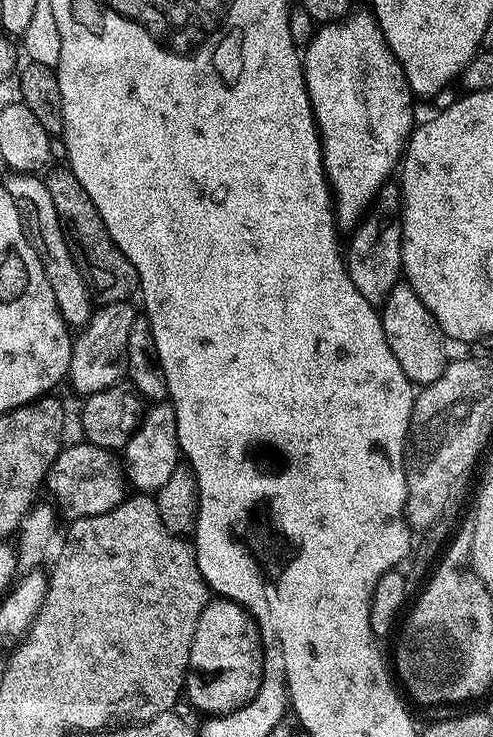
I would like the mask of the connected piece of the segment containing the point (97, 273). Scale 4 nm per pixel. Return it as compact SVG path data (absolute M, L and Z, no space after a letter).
M56 166L47 173L46 183L50 190L50 198L54 201L54 210L58 210L60 227L64 230L68 249L82 278L88 283L89 293L101 305L127 301L128 295L131 292L133 295L138 288L136 267L126 258L126 254L122 254L122 250L118 250L114 238L110 238L110 230L106 230L106 222L102 222L102 214L98 214L98 206L90 202L90 194L82 190L82 182L74 178L71 168Z

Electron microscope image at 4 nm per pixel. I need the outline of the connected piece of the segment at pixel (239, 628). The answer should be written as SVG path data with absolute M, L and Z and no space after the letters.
M212 598L198 618L198 626L194 630L194 642L188 659L188 675L186 677L186 700L200 712L208 712L211 717L227 714L246 706L258 694L262 686L264 673L264 644L260 641L260 628L252 615L240 604L223 598Z

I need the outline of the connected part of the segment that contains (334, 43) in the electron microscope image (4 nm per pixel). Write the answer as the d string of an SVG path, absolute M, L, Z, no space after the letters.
M352 10L341 20L331 20L329 24L319 25L315 34L312 35L311 42L303 49L302 63L304 66L304 81L308 87L308 97L312 107L312 116L316 119L316 131L320 134L320 152L324 155L324 174L328 177L328 187L334 201L334 219L341 229L349 228L349 230L352 230L364 219L368 209L372 207L376 197L380 195L380 189L389 183L391 176L388 175L391 172L393 175L397 171L404 155L404 145L407 144L414 127L414 119L412 120L414 97L398 58L390 50L390 46L378 26L376 17L368 10L365 10L365 12Z

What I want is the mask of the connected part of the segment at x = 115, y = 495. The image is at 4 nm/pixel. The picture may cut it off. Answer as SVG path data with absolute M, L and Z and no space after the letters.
M85 440L68 445L61 452L49 472L48 486L52 488L57 507L71 519L93 517L108 513L127 497L128 479L121 459L109 448L94 446Z

